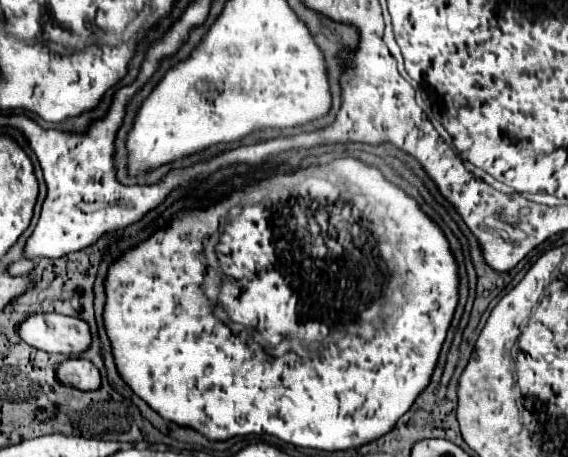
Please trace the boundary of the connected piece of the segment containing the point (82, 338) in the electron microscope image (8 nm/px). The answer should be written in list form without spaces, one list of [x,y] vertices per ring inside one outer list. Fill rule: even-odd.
[[[33,313],[17,327],[19,337],[41,351],[77,355],[91,343],[85,321],[59,313]]]

